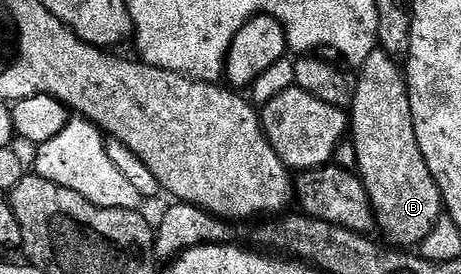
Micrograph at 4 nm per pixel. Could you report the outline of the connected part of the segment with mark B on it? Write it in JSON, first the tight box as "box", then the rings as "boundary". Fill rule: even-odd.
{"box":[349,48,445,248],"boundary":[[[377,48],[369,56],[369,60],[365,60],[365,64],[358,67],[357,74],[357,96],[349,107],[349,138],[357,148],[357,173],[363,179],[365,192],[369,192],[378,229],[383,229],[382,237],[396,248],[418,247],[419,243],[425,240],[425,236],[433,232],[439,219],[444,217],[445,211],[437,180],[433,180],[433,172],[429,172],[429,164],[425,164],[425,156],[421,156],[421,148],[417,144],[404,67],[381,48]]]}

